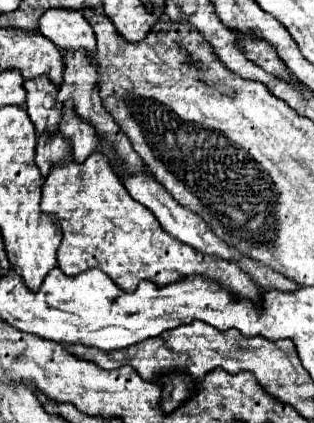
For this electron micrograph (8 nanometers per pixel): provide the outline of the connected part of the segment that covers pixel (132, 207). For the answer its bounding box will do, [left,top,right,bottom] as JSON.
[42,151,260,301]

